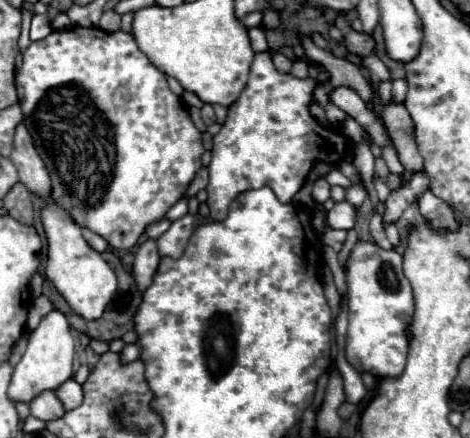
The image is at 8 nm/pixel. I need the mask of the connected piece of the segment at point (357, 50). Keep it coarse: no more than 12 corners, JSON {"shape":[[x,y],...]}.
{"shape":[[347,20],[341,24],[347,50],[359,58],[375,50],[371,34],[355,32]]}

